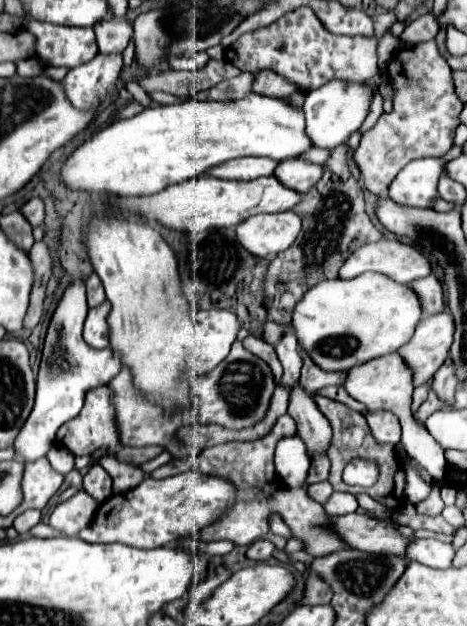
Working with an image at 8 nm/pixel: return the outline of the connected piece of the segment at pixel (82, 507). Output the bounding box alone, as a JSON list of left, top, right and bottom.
[49,491,99,537]

